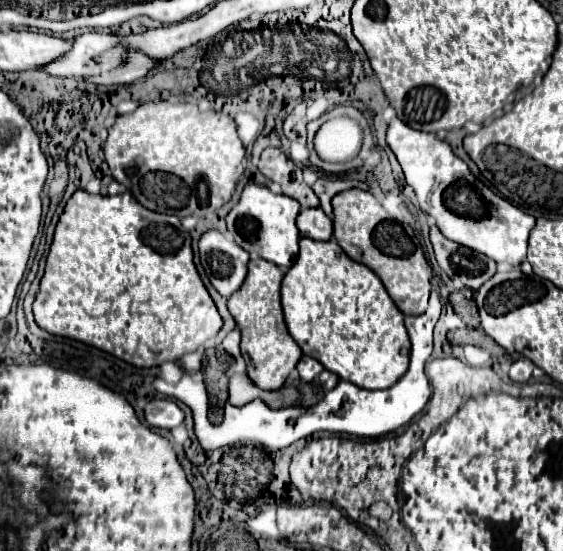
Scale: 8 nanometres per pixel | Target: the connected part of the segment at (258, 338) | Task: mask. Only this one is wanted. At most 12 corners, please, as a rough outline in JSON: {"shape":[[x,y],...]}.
{"shape":[[252,257],[228,299],[256,387],[280,389],[302,357],[280,305],[284,273]]}

